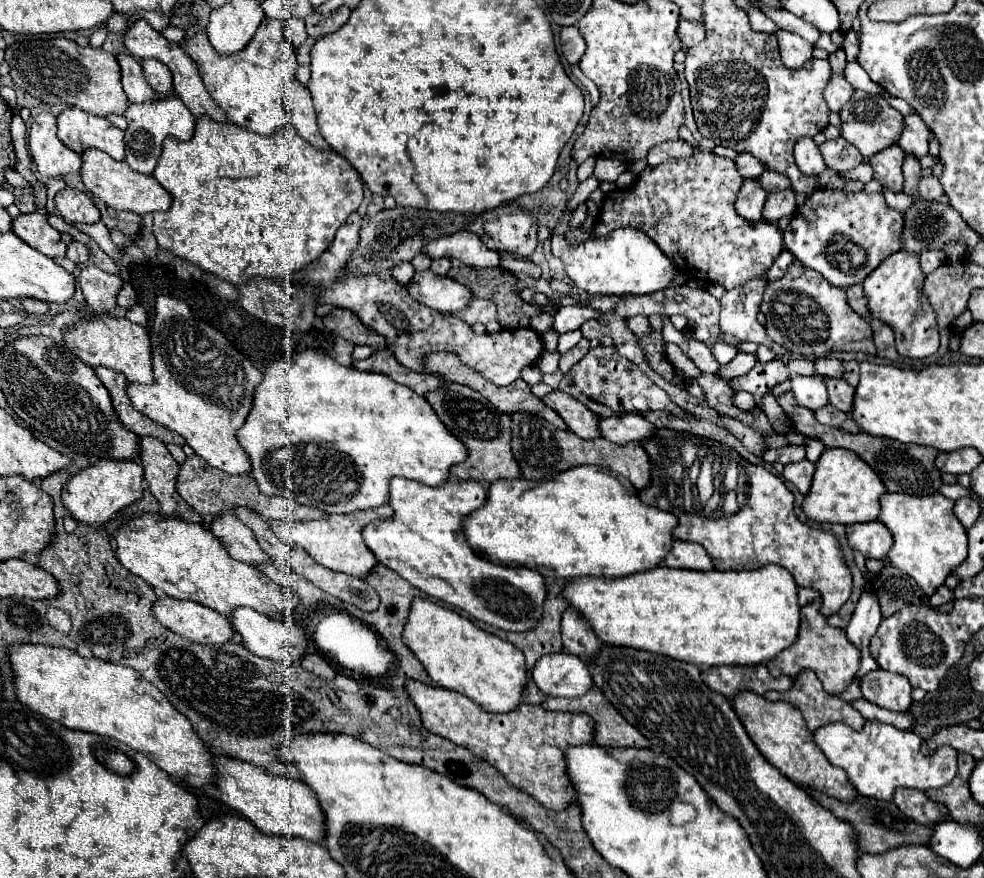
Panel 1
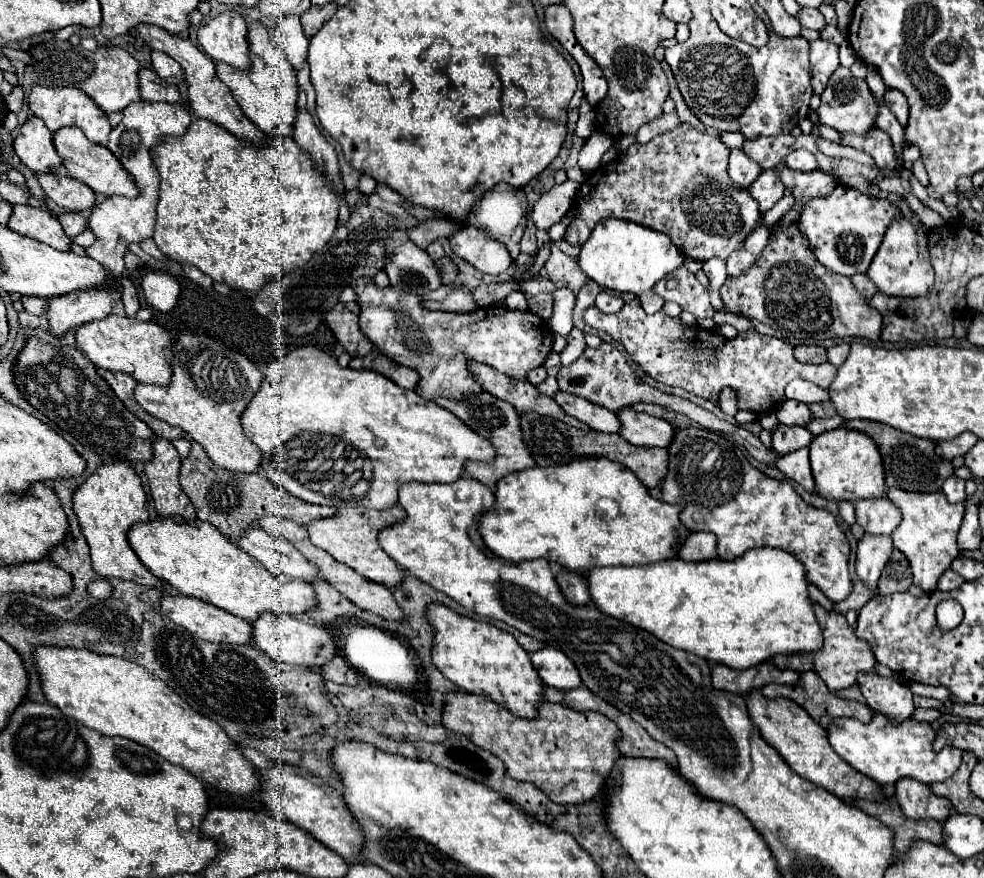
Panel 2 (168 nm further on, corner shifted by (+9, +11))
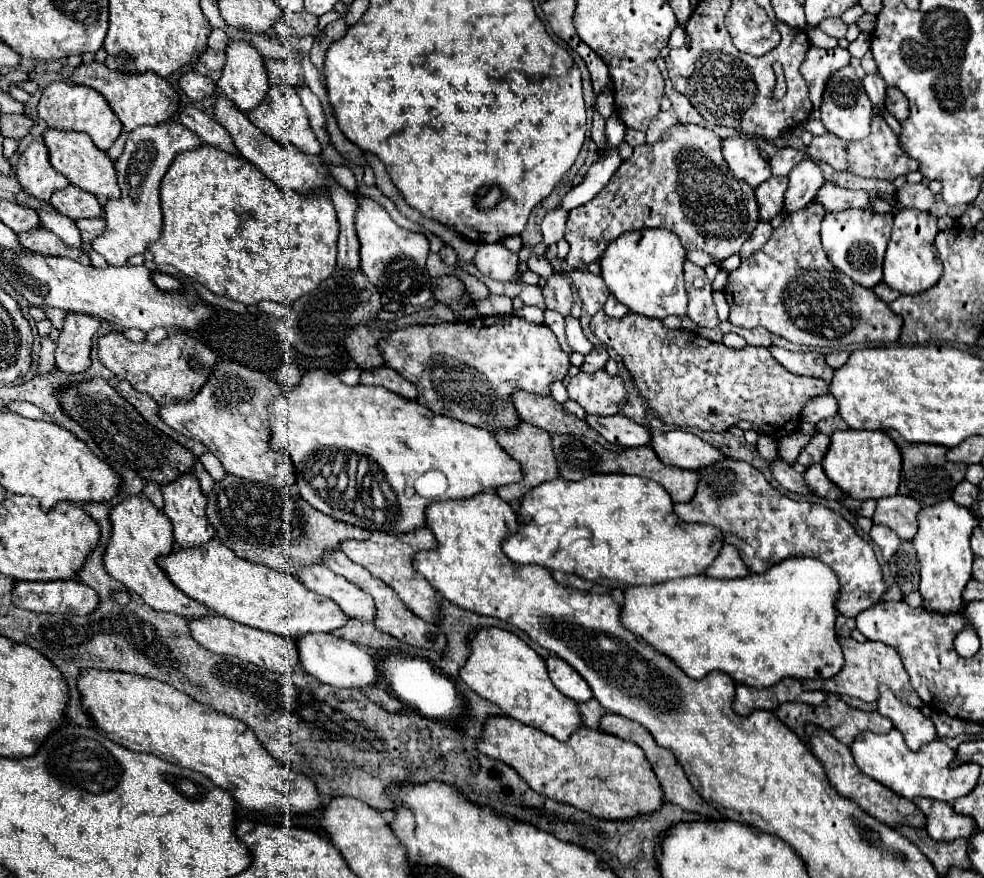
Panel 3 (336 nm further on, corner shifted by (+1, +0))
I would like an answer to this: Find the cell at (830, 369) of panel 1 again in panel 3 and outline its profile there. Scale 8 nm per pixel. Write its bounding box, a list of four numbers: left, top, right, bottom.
[769,346,833,382]

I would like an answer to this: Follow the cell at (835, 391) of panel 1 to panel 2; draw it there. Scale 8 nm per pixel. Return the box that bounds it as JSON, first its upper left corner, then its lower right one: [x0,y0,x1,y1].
[585,299,837,413]

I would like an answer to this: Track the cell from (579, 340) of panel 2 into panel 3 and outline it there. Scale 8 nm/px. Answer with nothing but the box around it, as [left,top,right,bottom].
[581,346,609,372]

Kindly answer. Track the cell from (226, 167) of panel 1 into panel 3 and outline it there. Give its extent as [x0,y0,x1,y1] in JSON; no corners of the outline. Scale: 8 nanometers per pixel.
[149,144,339,304]

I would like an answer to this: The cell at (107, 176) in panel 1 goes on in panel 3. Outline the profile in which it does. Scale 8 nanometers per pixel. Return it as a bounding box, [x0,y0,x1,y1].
[43,128,119,198]

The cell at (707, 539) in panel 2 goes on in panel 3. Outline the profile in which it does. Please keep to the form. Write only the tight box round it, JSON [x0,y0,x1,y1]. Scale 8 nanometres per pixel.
[707,544,751,578]

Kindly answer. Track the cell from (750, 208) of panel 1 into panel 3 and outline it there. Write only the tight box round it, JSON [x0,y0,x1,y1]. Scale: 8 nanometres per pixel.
[721,134,771,188]

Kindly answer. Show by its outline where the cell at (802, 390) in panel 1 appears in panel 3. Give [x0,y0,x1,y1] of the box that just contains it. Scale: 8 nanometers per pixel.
[801,394,837,424]

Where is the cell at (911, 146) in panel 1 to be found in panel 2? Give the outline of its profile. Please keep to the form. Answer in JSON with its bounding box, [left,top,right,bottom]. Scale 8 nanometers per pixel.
[883,89,909,127]

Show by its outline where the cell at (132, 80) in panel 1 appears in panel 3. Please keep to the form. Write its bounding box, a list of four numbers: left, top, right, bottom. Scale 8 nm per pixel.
[179,106,239,156]

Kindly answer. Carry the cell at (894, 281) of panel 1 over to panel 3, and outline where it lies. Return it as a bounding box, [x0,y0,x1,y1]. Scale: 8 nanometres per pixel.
[883,208,943,294]

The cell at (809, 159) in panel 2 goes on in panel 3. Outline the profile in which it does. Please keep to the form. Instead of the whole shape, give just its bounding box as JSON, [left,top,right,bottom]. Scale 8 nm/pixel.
[783,162,825,214]

